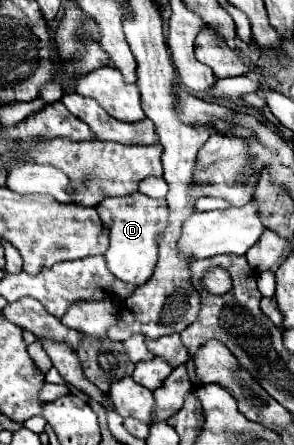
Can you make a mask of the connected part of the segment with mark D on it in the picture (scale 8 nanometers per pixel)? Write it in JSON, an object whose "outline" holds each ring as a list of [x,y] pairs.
{"outline":[[[145,178],[145,180],[141,180],[139,190],[143,194],[133,192],[129,196],[121,196],[121,198],[105,198],[97,206],[97,214],[109,226],[111,242],[105,252],[107,268],[113,272],[115,278],[129,282],[133,286],[145,284],[149,280],[149,276],[153,274],[153,268],[157,264],[155,236],[165,230],[167,214],[169,214],[165,200],[155,200],[155,198],[165,198],[165,194],[167,194],[167,184],[163,178]]]}

